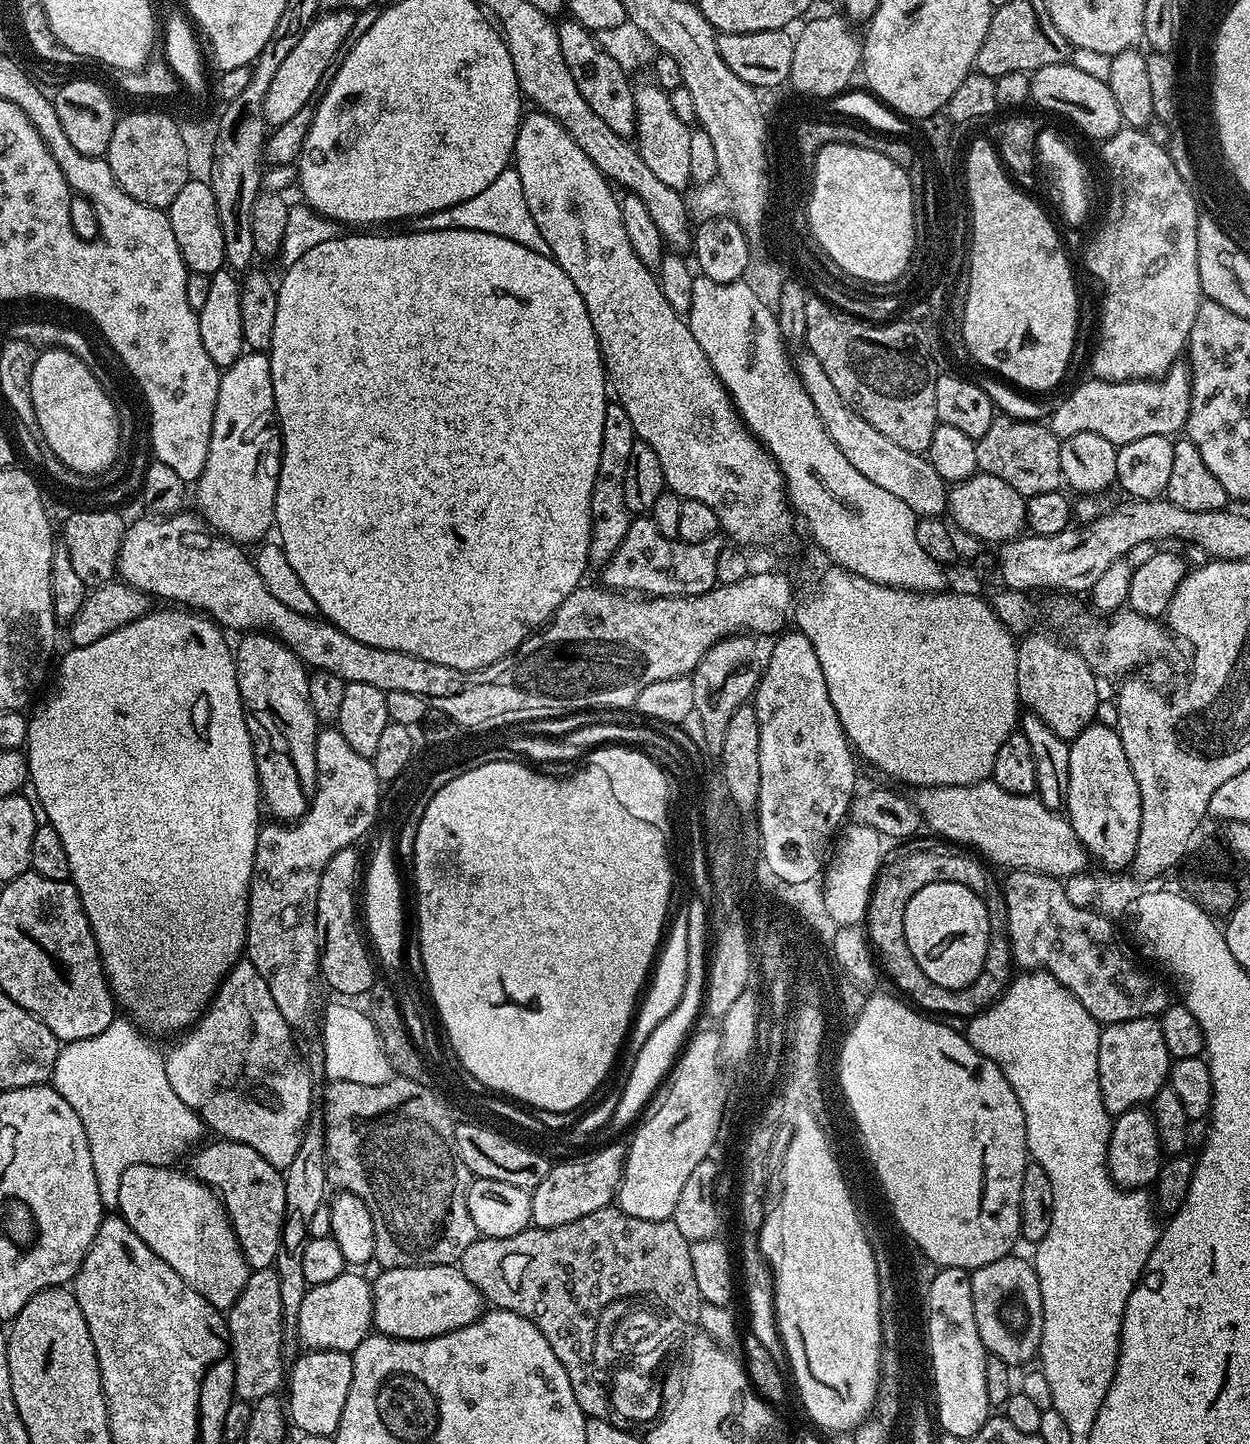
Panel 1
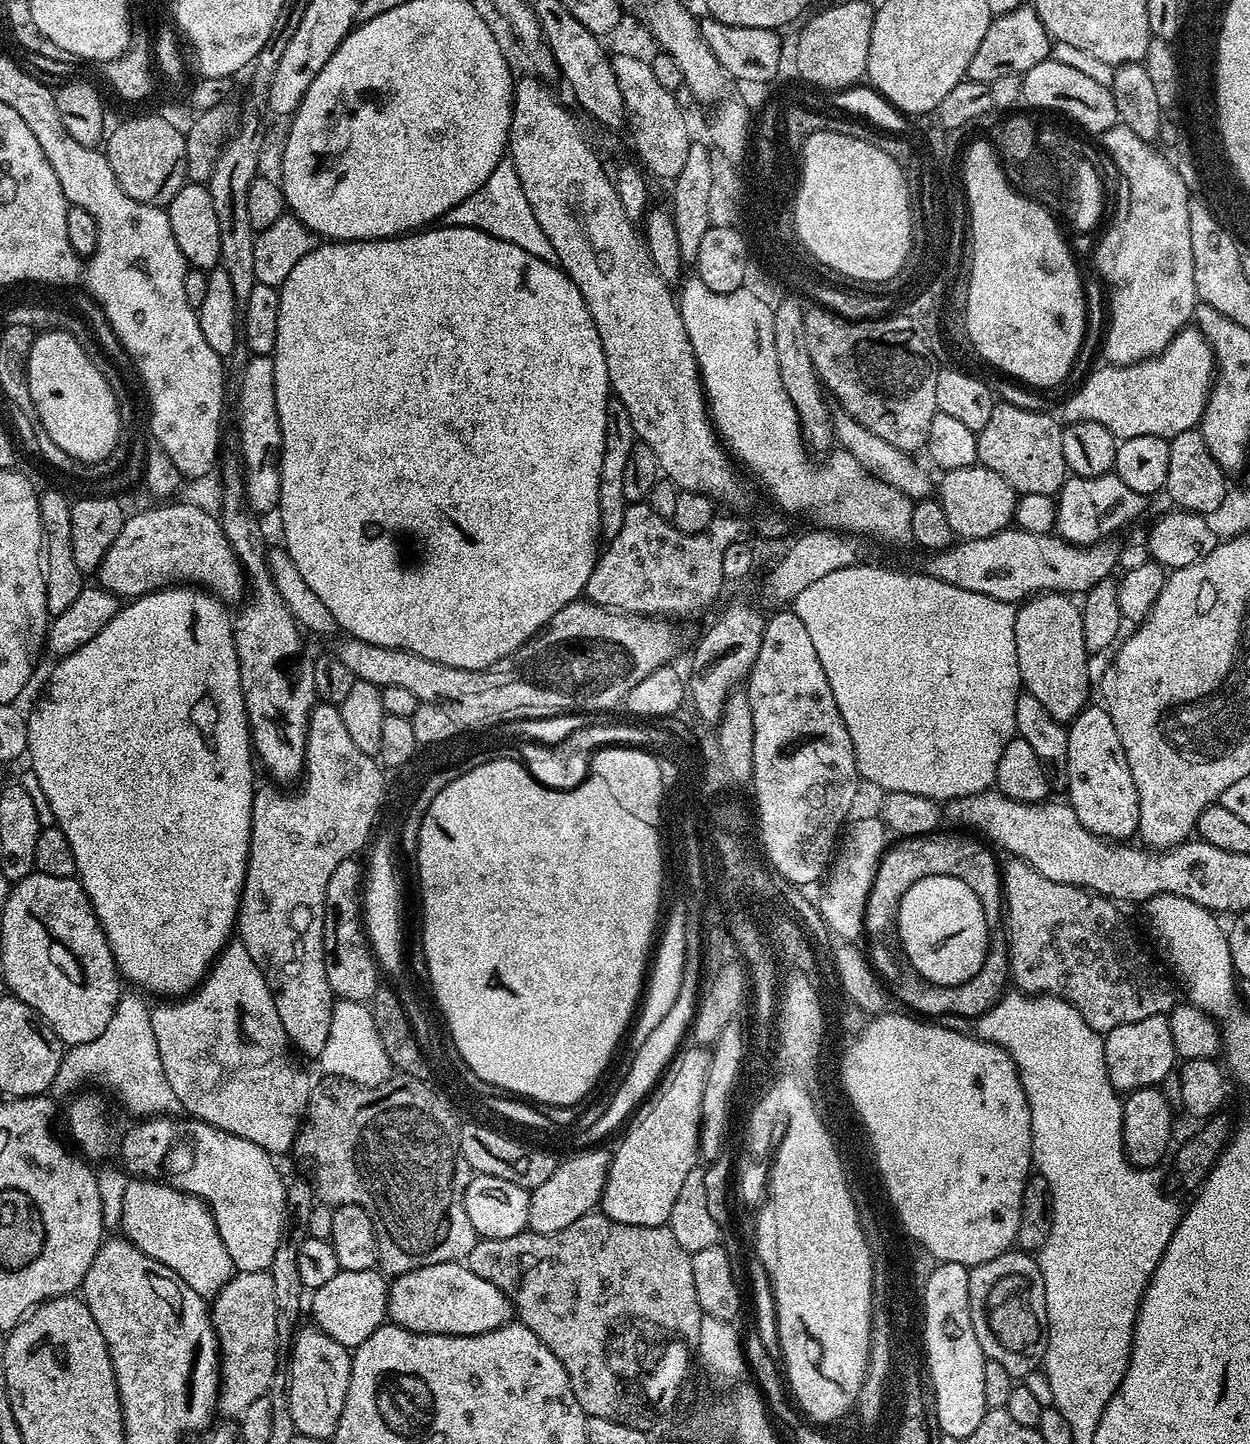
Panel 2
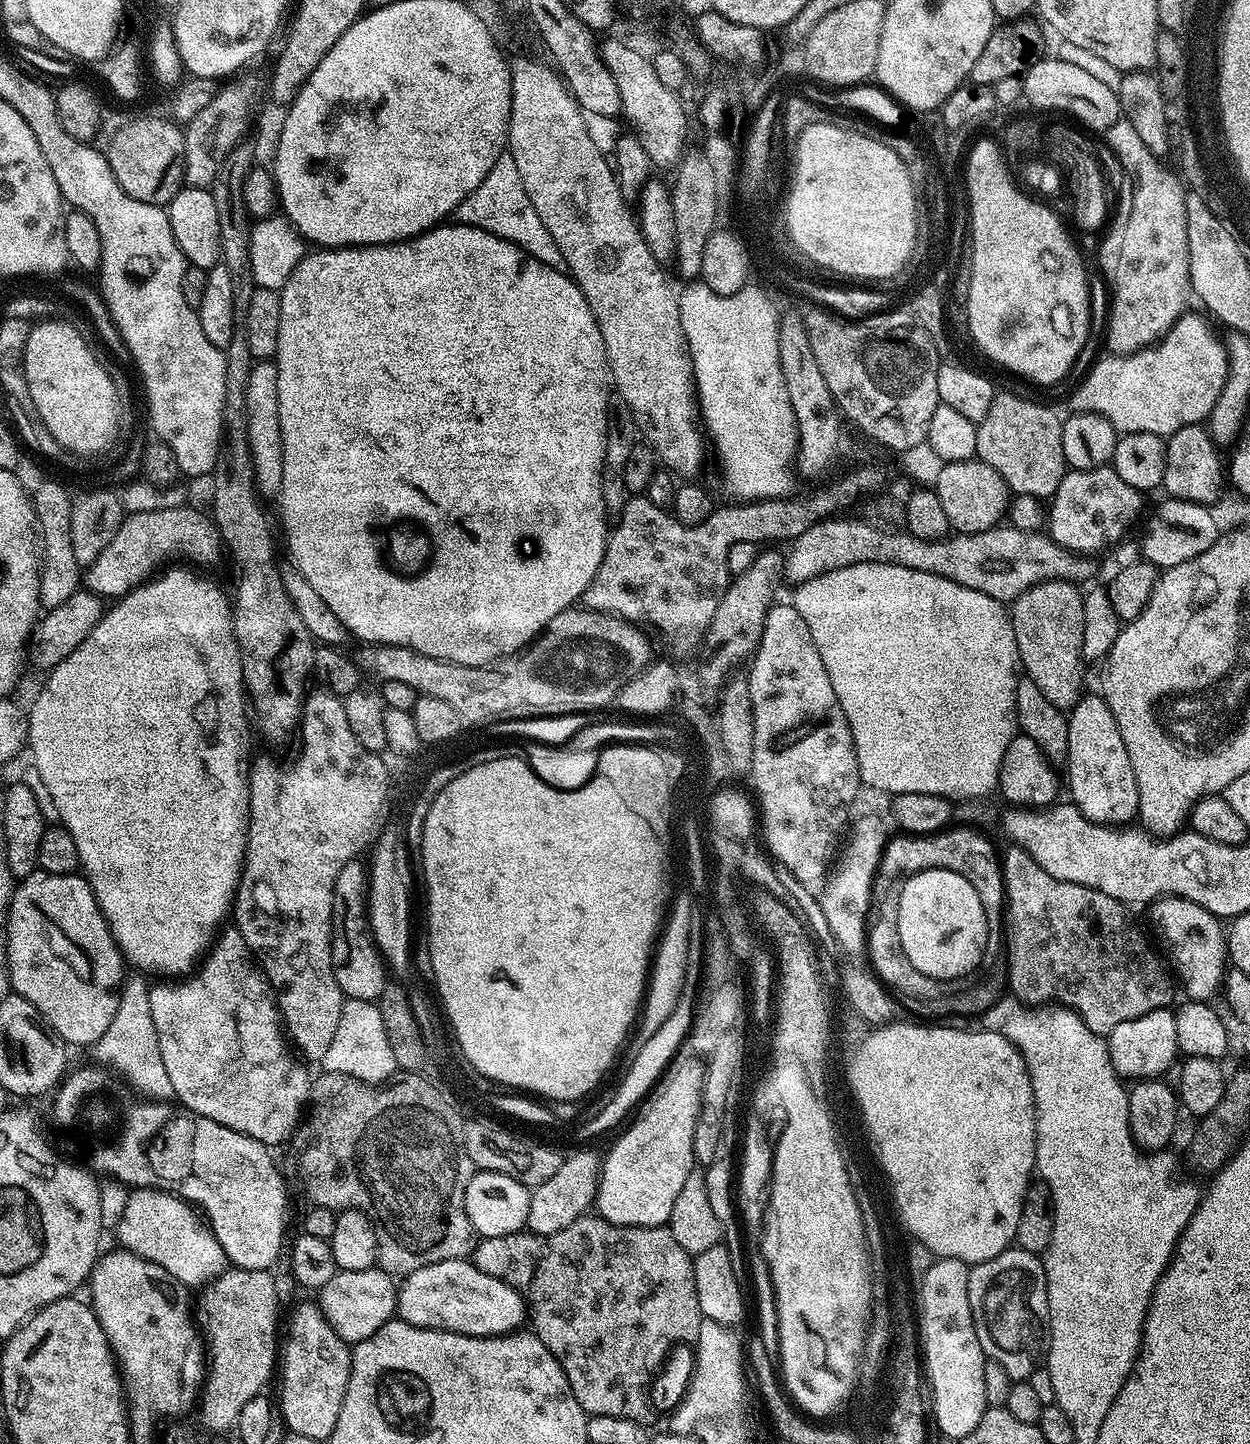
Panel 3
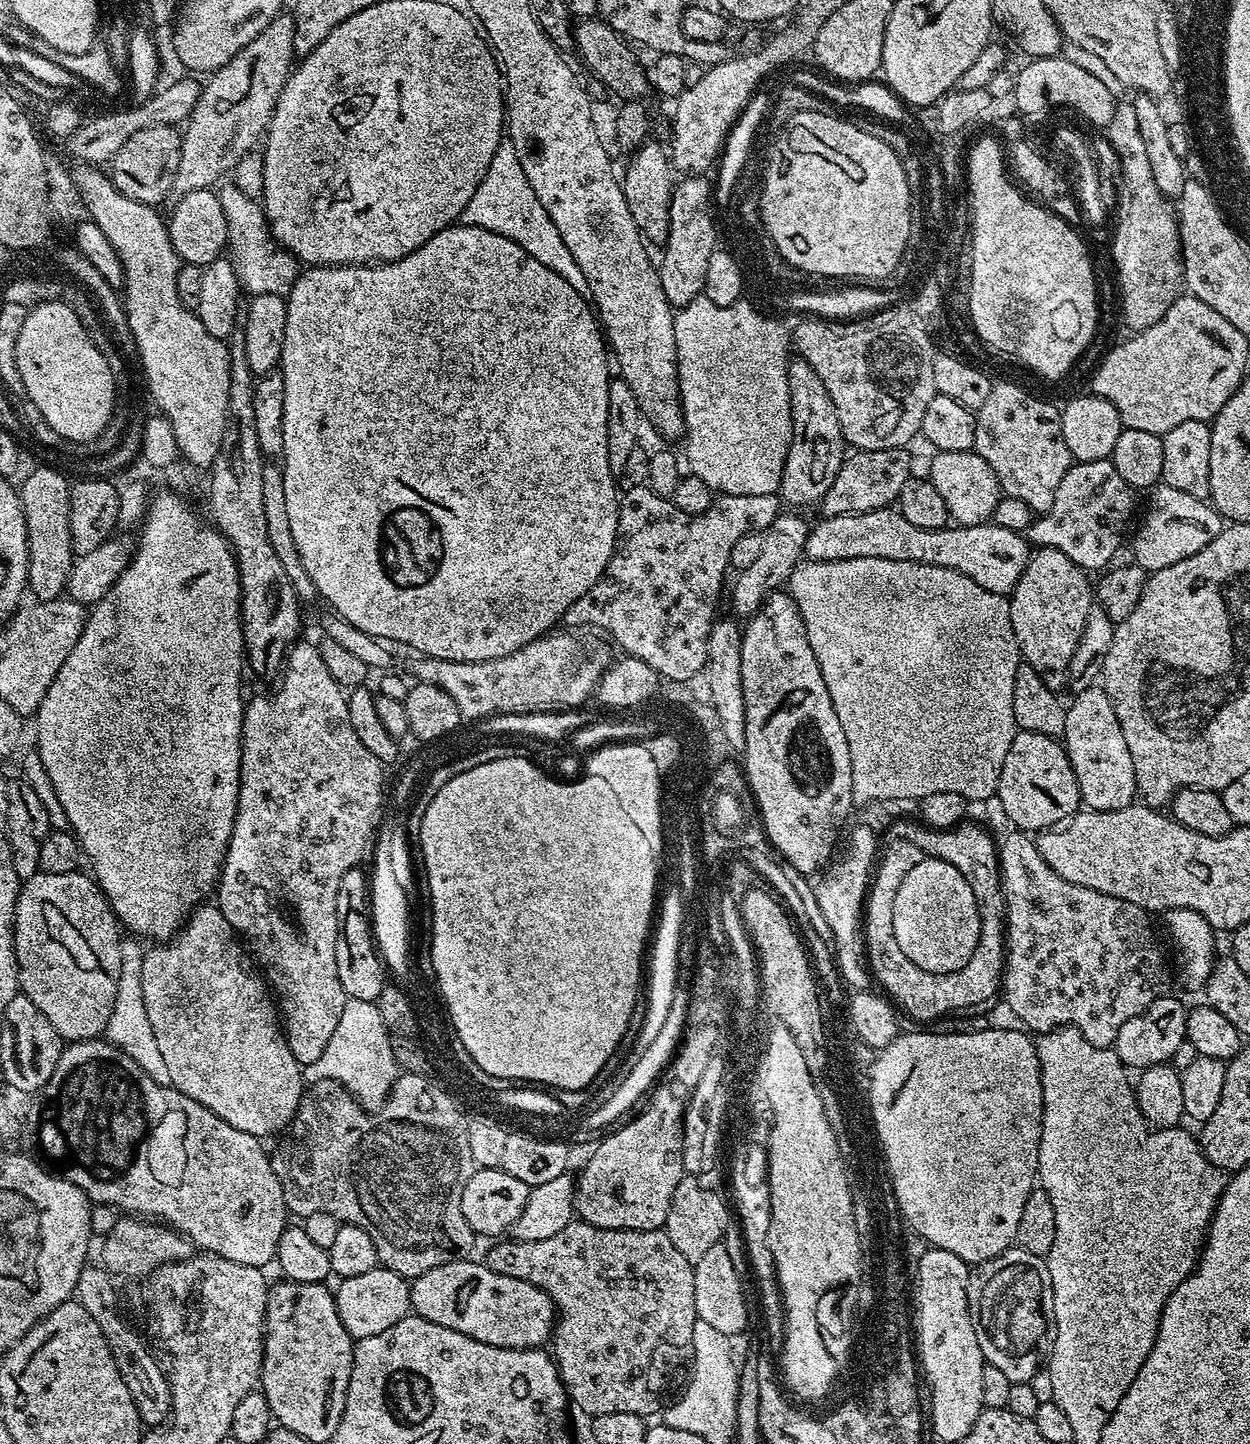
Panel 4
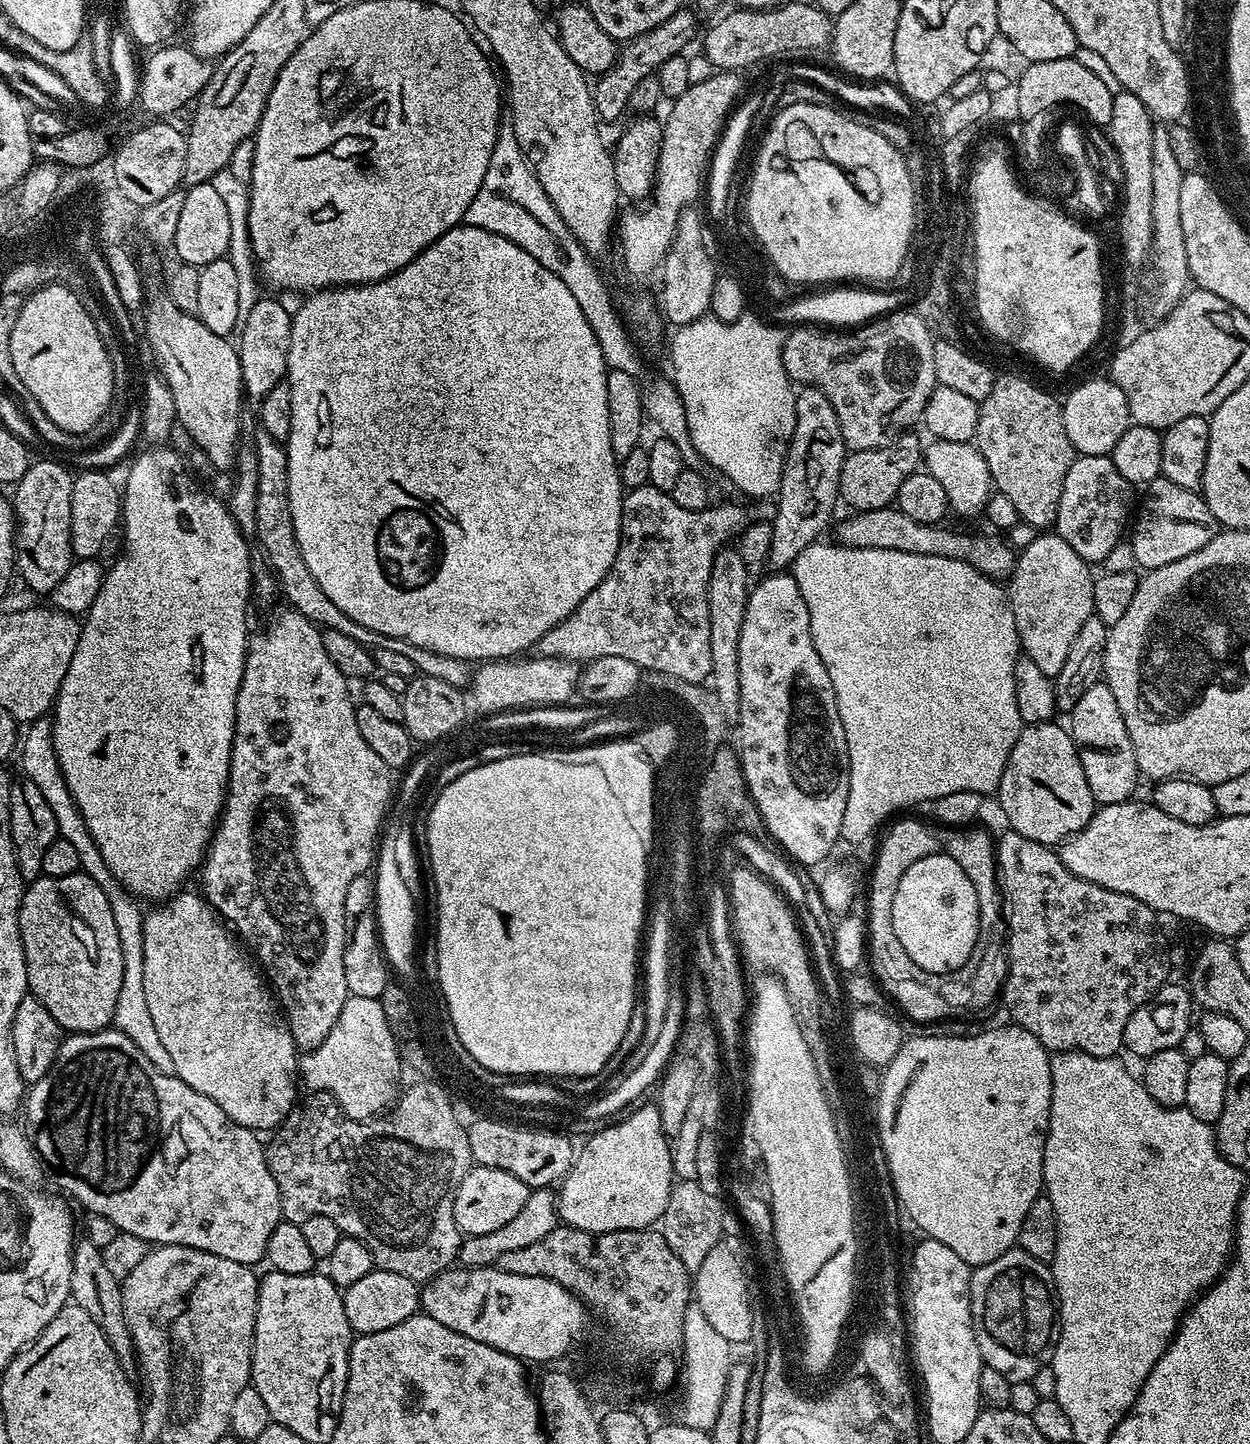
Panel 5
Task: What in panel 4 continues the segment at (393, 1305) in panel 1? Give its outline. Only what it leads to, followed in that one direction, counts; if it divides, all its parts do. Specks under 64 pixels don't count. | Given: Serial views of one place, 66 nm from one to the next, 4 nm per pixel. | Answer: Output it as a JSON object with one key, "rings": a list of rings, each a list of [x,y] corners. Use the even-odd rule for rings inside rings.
{"rings":[[[472,1258],[455,1260],[446,1266],[434,1266],[434,1270],[426,1270],[426,1274],[415,1277],[411,1281],[410,1287],[412,1290],[412,1312],[415,1315],[426,1318],[438,1326],[446,1326],[446,1330],[458,1330],[458,1334],[466,1334],[470,1338],[474,1338],[478,1342],[486,1342],[490,1346],[498,1346],[499,1348],[539,1348],[549,1343],[552,1329],[556,1323],[556,1310],[552,1306],[552,1299],[541,1288],[530,1286],[530,1282],[522,1282],[518,1278],[506,1278],[506,1274],[494,1274],[494,1270],[490,1270],[487,1263],[475,1264]]]}

